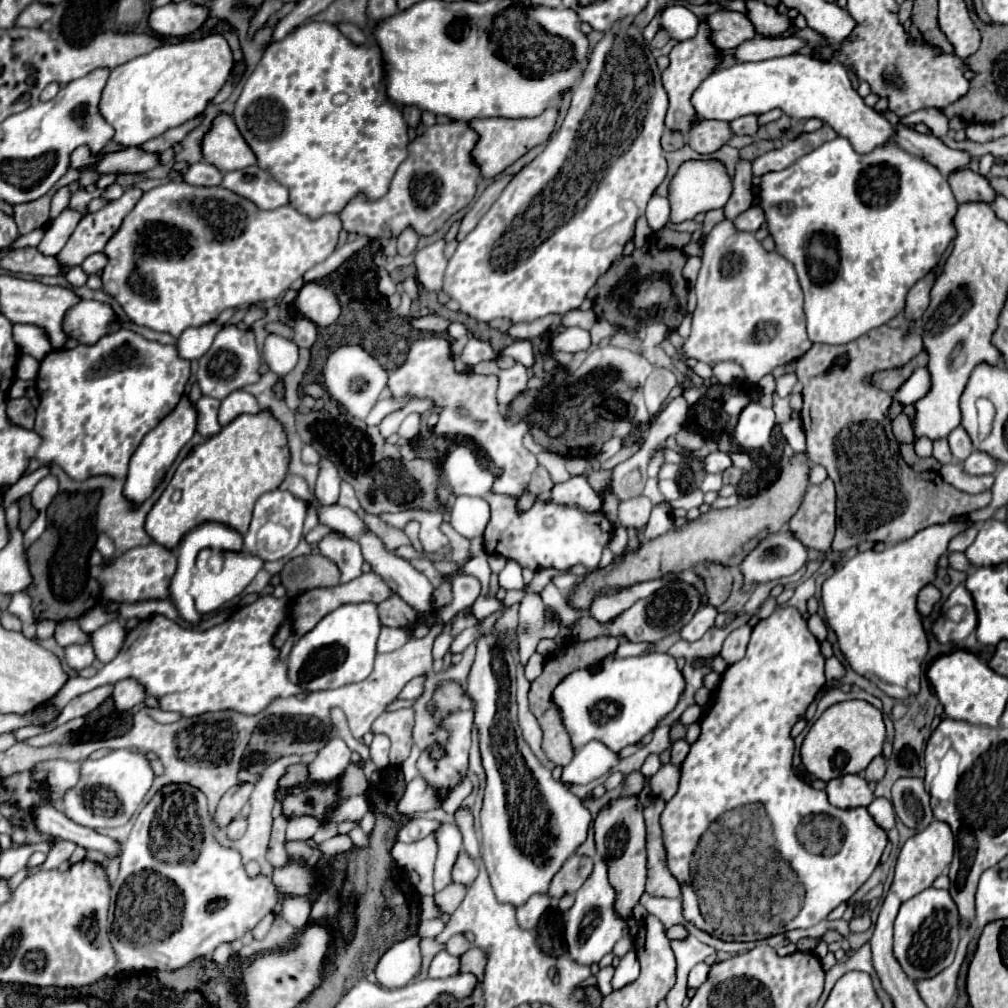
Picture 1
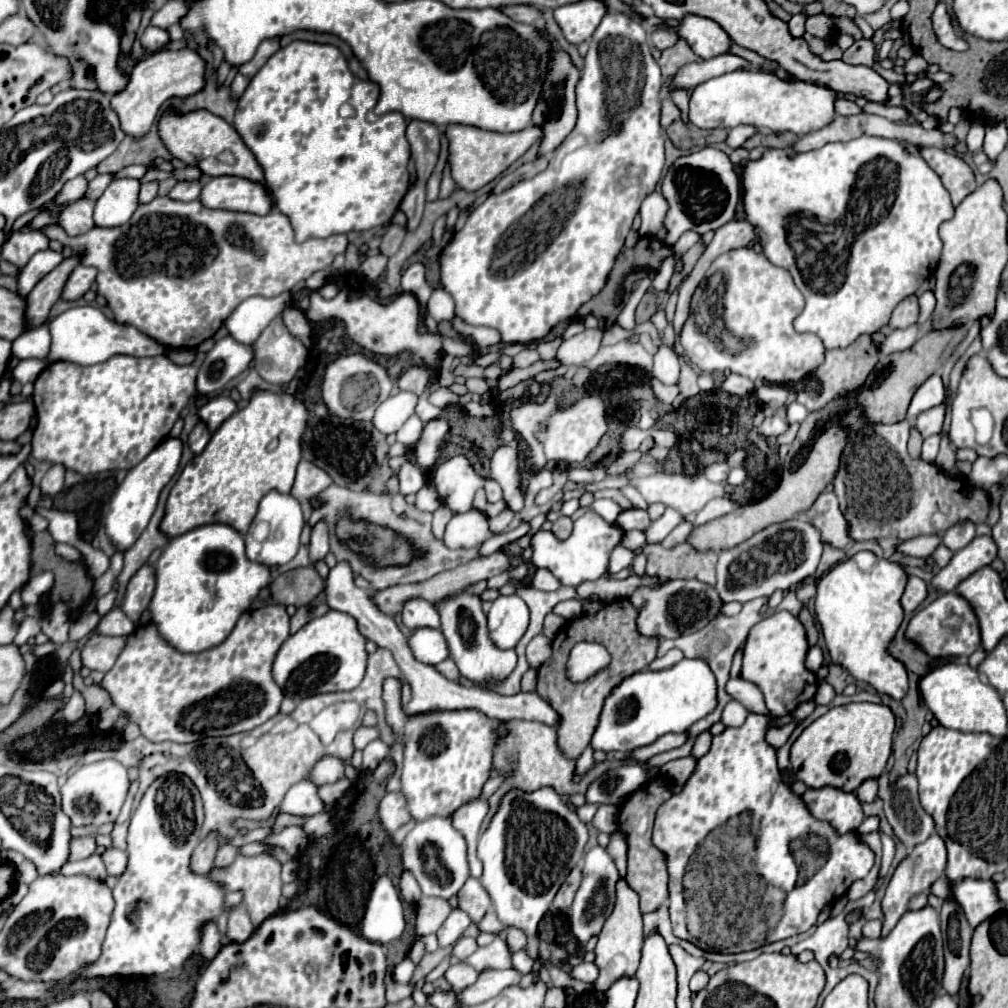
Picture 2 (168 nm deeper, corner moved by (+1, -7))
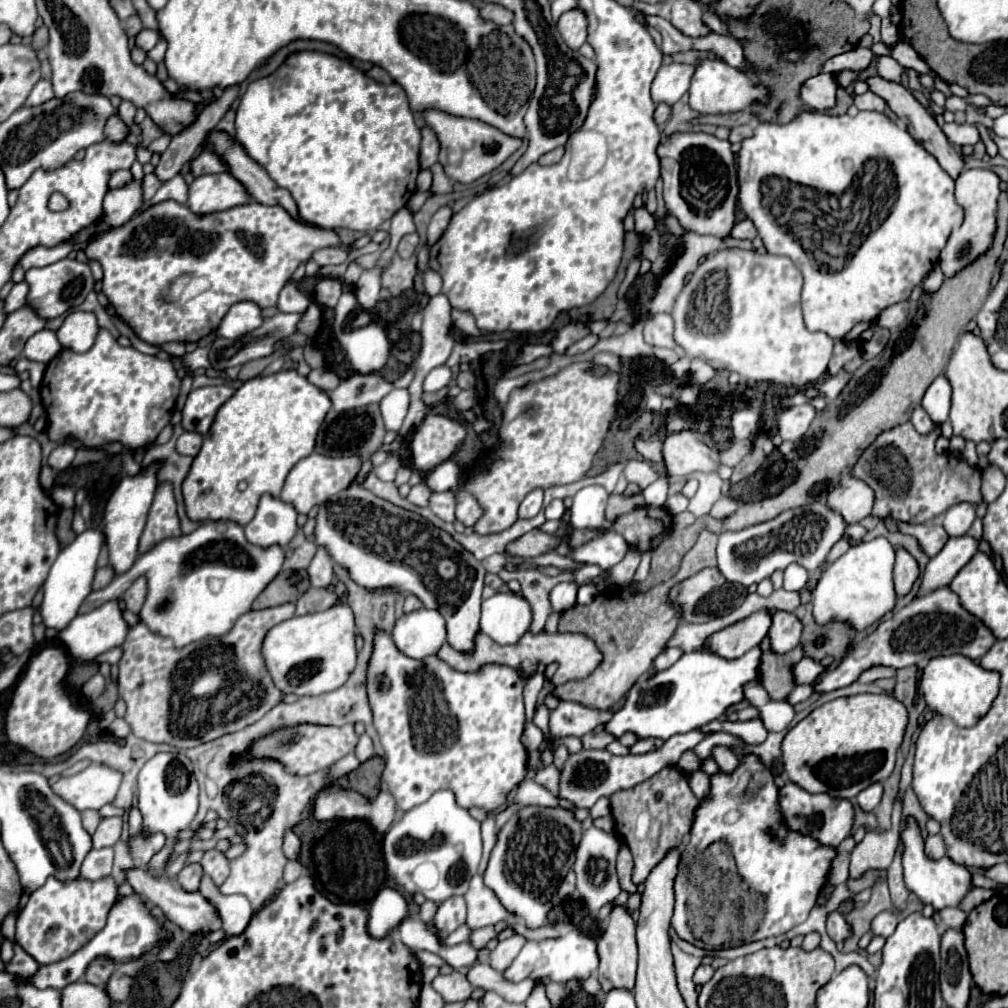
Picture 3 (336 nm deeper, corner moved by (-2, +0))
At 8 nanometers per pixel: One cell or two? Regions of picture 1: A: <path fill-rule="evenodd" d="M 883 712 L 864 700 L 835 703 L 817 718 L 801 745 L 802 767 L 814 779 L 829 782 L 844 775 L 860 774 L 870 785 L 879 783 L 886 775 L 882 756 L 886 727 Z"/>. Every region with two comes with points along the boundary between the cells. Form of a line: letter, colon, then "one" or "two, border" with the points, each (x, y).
A: two, border (881, 755), (870, 764), (862, 774)

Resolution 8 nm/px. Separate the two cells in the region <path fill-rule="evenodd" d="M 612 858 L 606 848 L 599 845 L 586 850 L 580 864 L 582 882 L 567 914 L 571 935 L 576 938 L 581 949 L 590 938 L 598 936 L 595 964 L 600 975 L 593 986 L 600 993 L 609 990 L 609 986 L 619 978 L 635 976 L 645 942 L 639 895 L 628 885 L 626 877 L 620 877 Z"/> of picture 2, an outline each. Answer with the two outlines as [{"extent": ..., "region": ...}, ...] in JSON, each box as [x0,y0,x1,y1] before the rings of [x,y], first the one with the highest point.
[{"extent":[567,845,621,949],"region":[[[596,845],[586,850],[582,864],[580,864],[583,874],[582,882],[578,892],[575,894],[567,917],[571,935],[573,938],[576,938],[581,949],[588,944],[590,938],[600,934],[606,919],[608,919],[615,906],[615,886],[621,877],[612,858],[606,851],[606,848]]]},{"extent":[593,877,644,993],"region":[[[626,877],[620,878],[615,886],[615,906],[598,935],[595,947],[595,964],[599,968],[600,975],[593,983],[594,990],[602,993],[609,990],[609,986],[619,978],[634,977],[640,963],[644,942],[643,913],[640,911],[639,895],[628,885]]]}]

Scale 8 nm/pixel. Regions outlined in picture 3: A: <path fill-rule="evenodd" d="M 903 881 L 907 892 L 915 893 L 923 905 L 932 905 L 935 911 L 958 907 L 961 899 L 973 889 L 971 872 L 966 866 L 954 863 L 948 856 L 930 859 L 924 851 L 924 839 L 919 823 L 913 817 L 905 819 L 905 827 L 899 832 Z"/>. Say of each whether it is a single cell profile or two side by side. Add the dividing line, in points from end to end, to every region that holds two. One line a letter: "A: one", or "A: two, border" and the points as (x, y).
A: one

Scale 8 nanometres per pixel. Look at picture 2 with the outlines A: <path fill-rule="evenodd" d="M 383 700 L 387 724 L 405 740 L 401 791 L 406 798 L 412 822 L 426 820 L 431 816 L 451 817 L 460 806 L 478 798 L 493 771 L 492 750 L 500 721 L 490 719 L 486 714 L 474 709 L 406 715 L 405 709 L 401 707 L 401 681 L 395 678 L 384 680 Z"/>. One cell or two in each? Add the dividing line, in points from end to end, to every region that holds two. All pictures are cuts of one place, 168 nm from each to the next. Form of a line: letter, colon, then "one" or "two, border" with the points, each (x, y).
A: one

